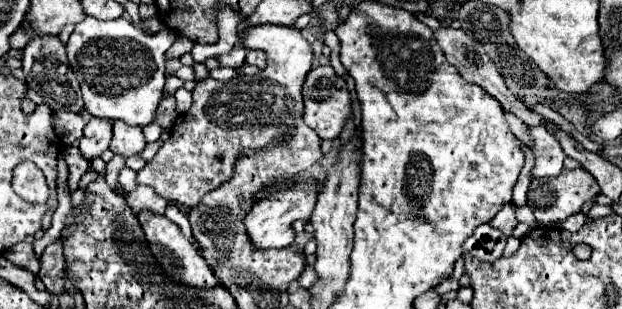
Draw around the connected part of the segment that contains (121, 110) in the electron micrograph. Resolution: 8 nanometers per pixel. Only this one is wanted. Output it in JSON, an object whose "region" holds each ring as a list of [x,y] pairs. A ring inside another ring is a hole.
{"region":[[[86,17],[80,21],[66,45],[70,67],[80,83],[84,109],[94,117],[122,119],[128,125],[148,125],[162,99],[164,87],[164,53],[176,41],[176,35],[162,29],[156,35],[144,35],[124,17],[100,21]]]}

